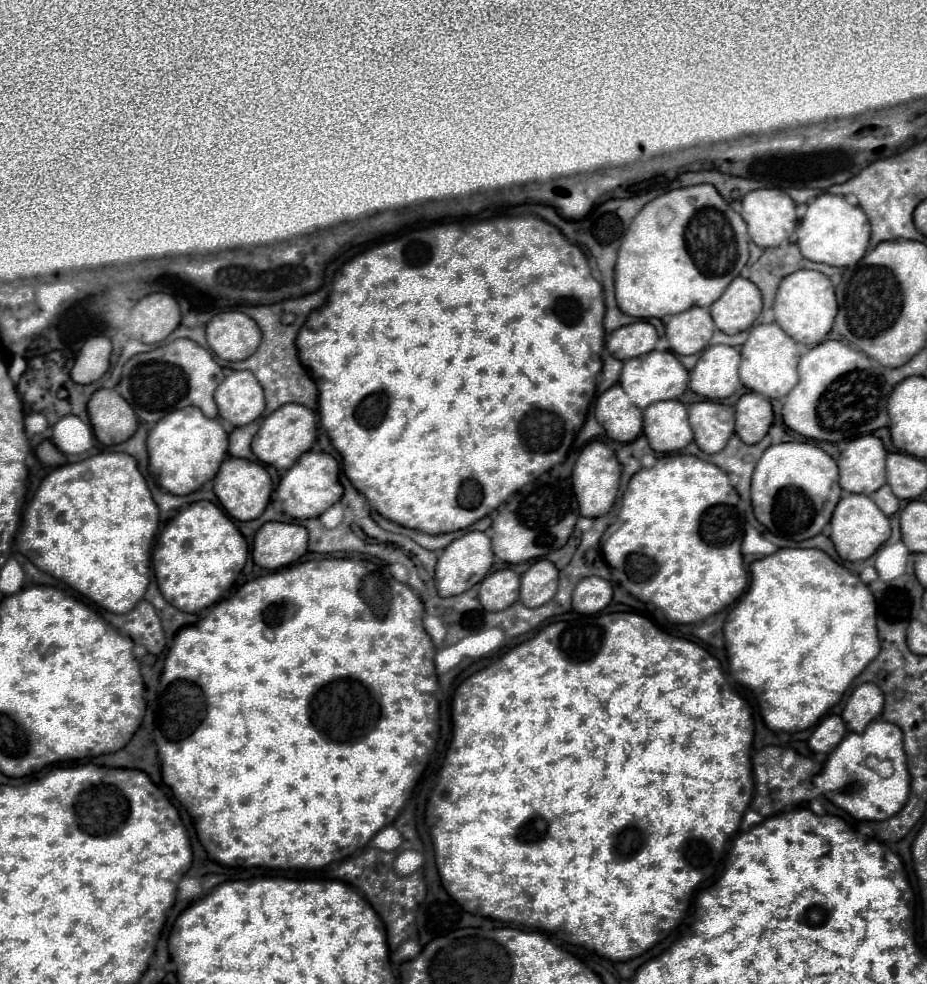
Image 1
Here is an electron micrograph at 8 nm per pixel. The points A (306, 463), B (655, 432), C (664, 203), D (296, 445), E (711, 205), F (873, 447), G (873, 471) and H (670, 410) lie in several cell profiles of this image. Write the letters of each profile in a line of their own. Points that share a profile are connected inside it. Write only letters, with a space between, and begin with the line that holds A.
A
B H
C E
D
F G

